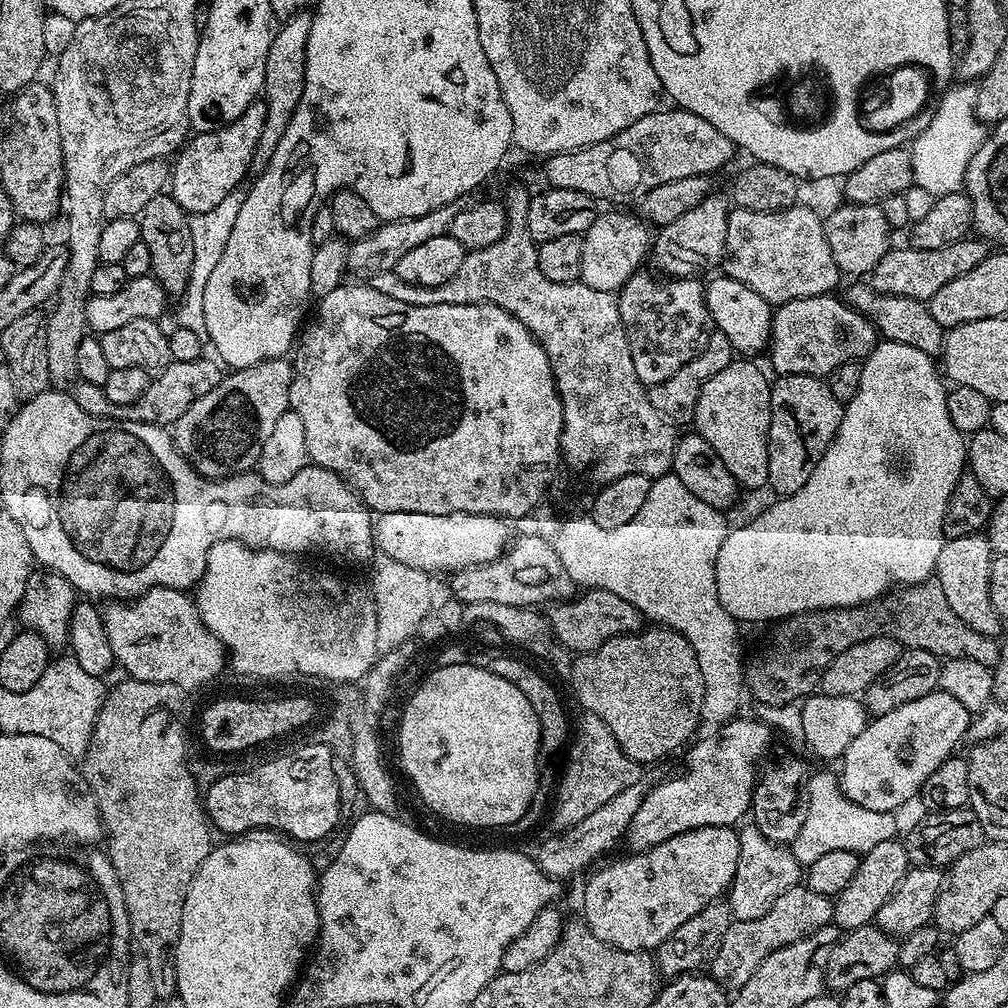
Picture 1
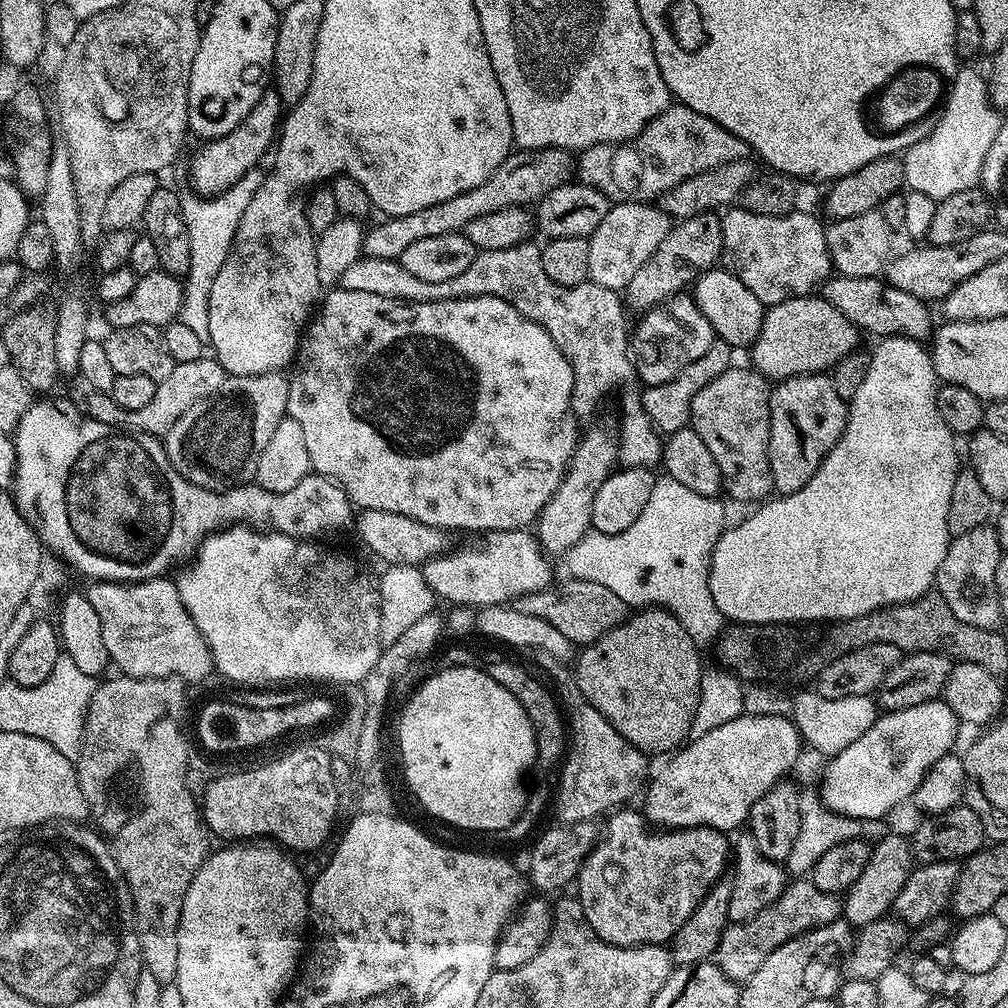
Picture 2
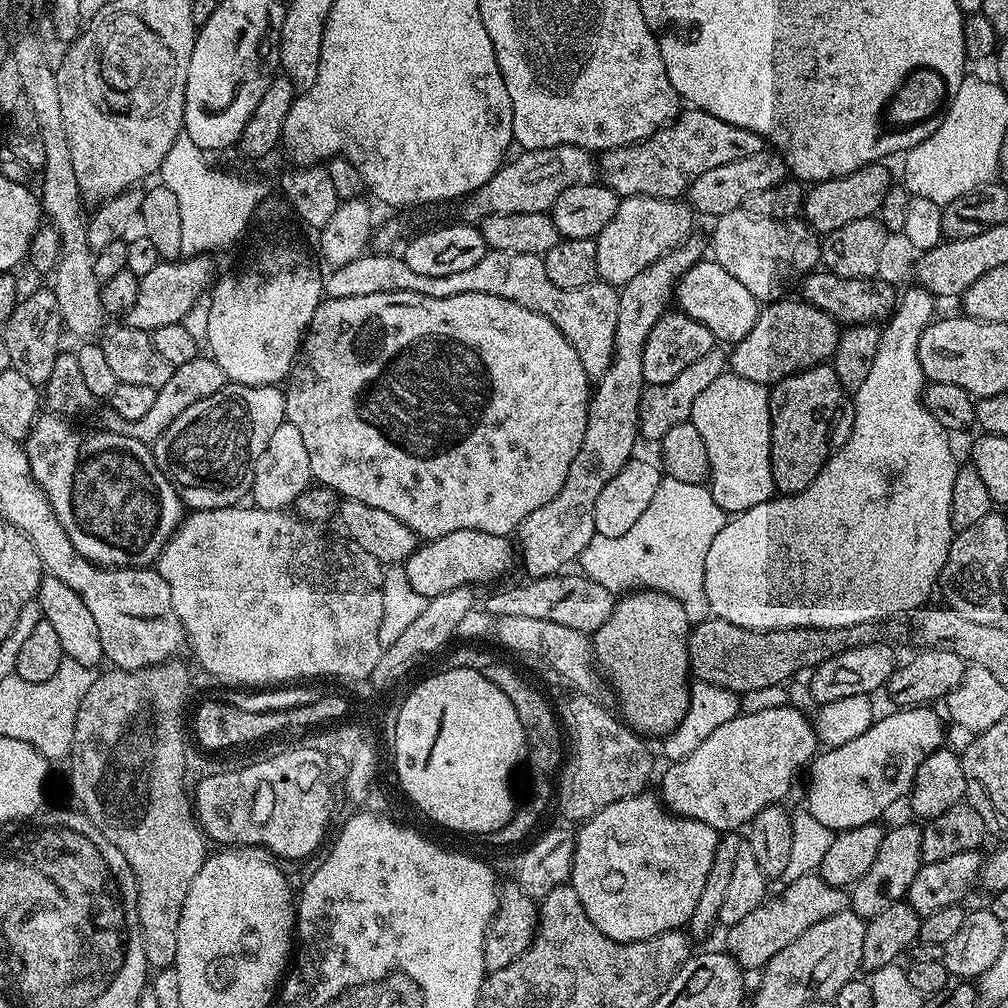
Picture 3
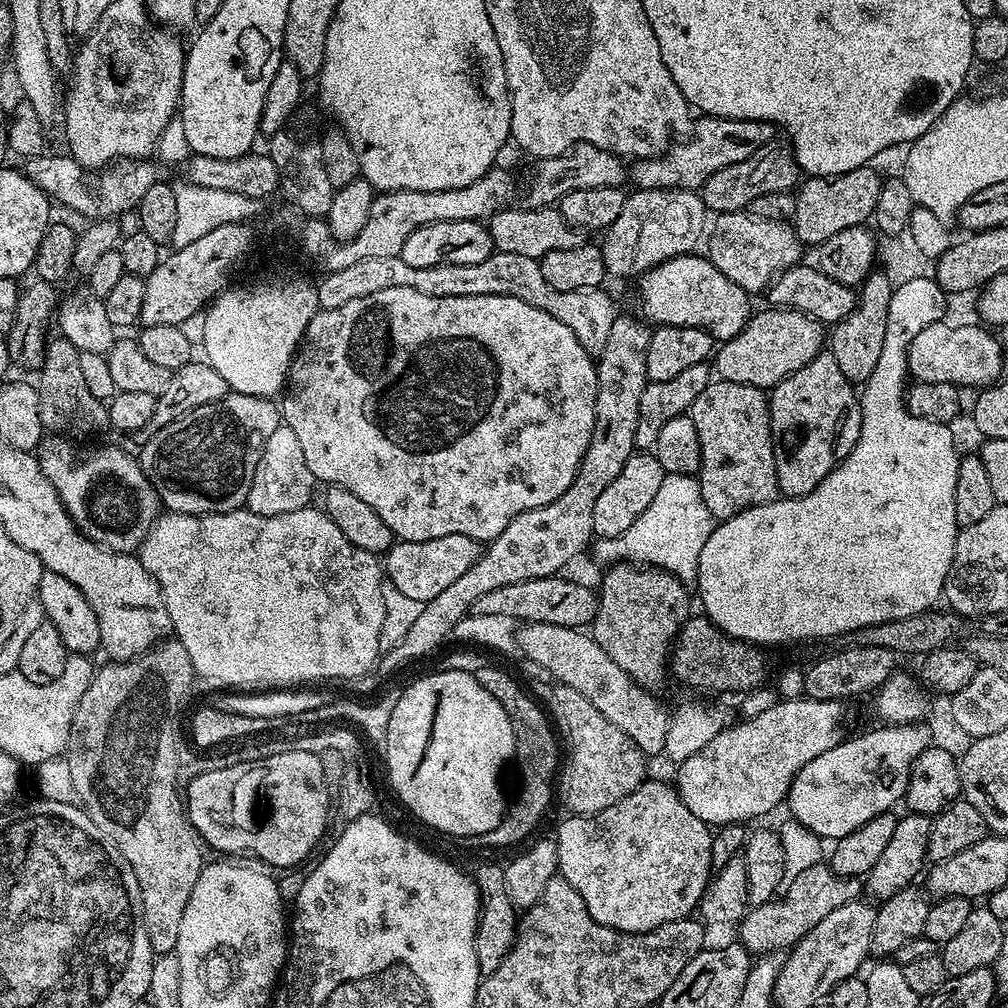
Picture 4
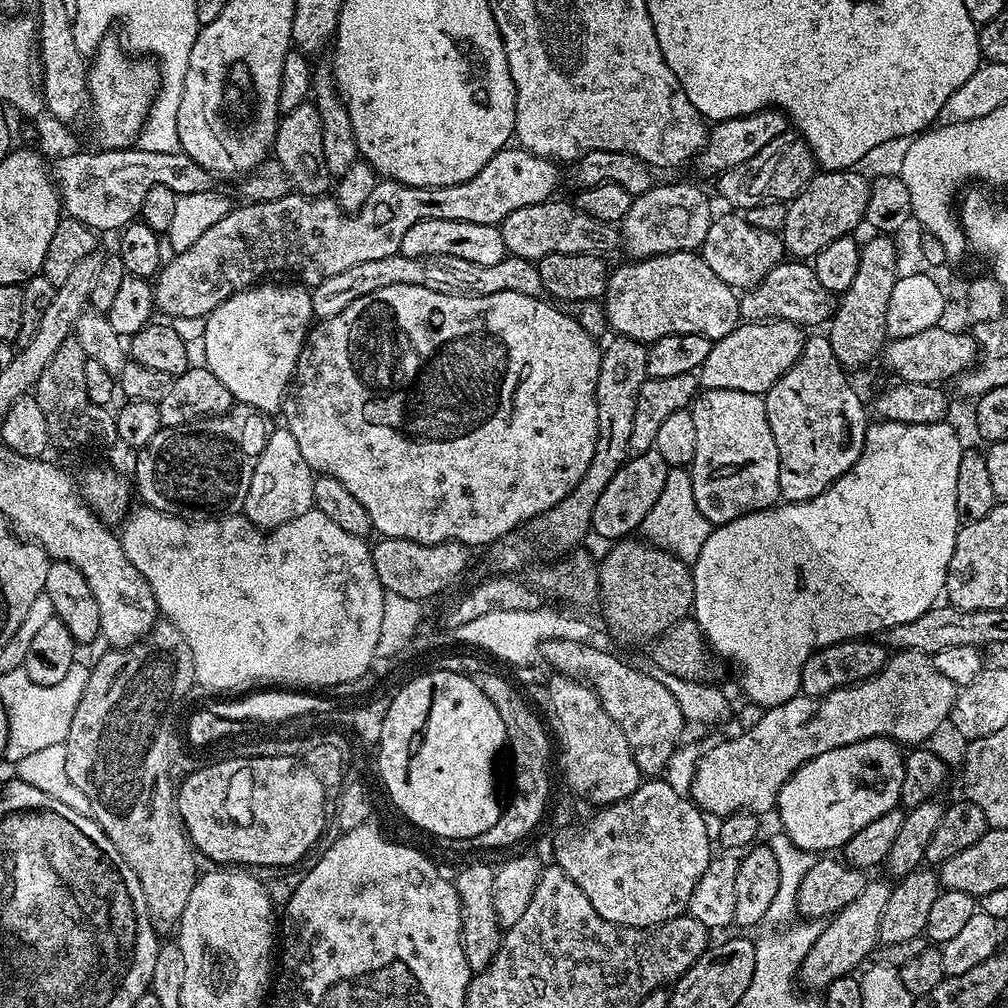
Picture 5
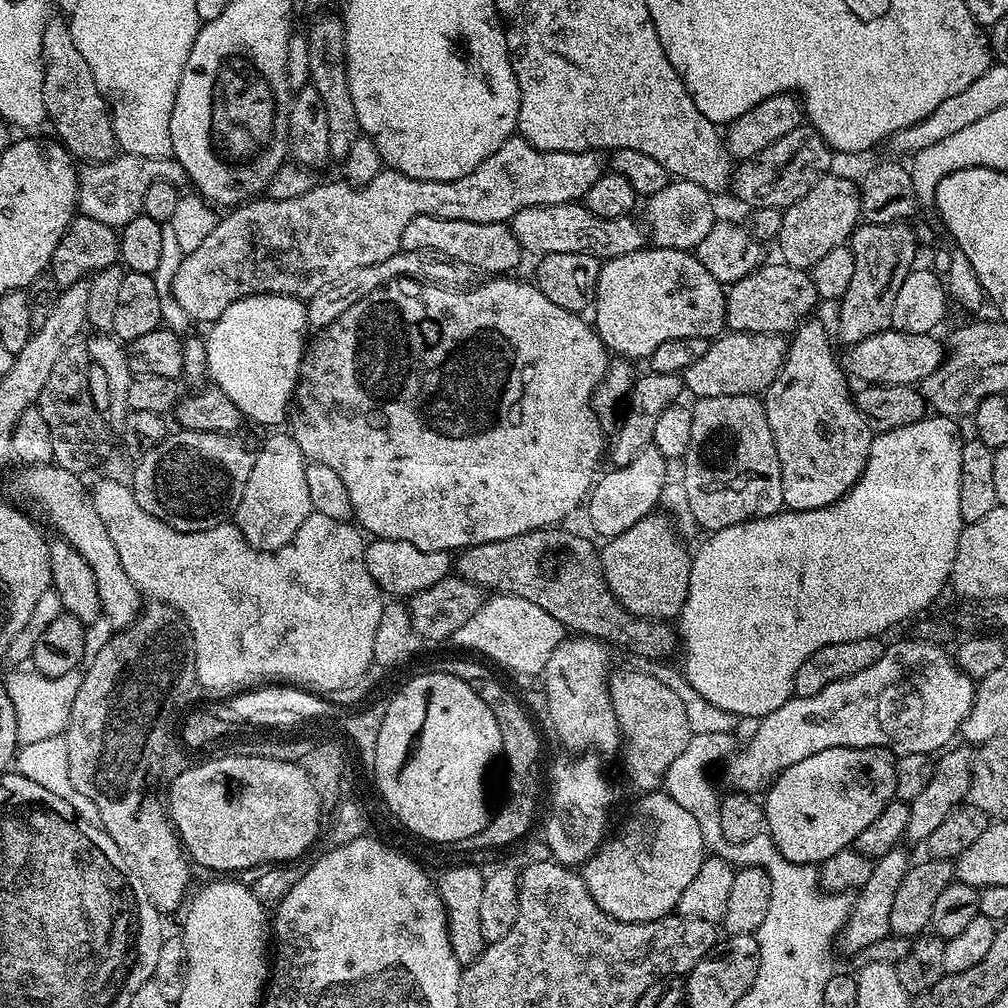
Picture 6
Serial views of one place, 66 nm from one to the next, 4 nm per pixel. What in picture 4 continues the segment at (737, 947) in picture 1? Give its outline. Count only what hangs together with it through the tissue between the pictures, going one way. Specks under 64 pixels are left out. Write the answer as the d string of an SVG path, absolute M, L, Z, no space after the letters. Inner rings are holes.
M824 862L810 866L786 884L779 898L749 907L738 925L739 943L757 957L779 953L779 948L791 949L806 934L810 934L822 918L838 910L838 906L846 906L846 902L861 899L861 896L862 884L857 877L834 874L834 870Z

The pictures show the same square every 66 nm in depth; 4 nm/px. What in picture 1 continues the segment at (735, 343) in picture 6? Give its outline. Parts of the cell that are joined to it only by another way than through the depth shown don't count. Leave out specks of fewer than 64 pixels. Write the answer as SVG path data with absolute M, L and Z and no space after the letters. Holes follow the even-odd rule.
M829 294L826 296L815 296L814 298L794 298L790 302L779 305L772 313L772 334L770 337L770 352L772 348L772 368L771 371L780 376L819 376L826 378L835 368L843 364L863 361L864 357L872 353L872 349L878 343L878 333L876 327L866 319L858 310L854 310L850 305L844 303L839 295Z

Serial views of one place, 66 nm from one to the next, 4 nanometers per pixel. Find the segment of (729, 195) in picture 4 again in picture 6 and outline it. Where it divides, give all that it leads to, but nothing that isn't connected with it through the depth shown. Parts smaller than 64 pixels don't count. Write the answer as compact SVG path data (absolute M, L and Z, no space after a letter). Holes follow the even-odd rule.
M801 123L799 128L790 130L790 134L778 138L766 150L759 152L754 158L745 160L735 165L730 185L731 195L736 195L742 203L753 208L778 208L786 209L814 182L818 182L823 176L829 175L834 153L828 143L818 134L818 130L811 124Z

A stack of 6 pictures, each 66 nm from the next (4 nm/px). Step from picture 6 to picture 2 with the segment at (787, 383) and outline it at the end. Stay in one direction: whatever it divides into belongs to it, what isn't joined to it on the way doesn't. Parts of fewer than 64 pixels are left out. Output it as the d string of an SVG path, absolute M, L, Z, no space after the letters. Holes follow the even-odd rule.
M824 374L792 376L773 387L768 453L772 486L779 495L794 494L814 478L826 454L830 454L838 438L842 438L848 421L848 405L849 401L834 390L831 379Z

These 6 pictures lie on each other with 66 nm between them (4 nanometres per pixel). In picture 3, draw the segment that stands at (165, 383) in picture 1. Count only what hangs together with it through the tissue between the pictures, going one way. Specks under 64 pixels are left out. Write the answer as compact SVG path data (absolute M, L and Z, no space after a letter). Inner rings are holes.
M197 354L190 362L173 368L166 386L156 389L154 403L145 416L123 420L118 418L118 414L112 408L104 406L101 407L99 427L103 431L117 432L126 438L134 438L138 442L151 446L163 434L166 426L170 426L170 422L174 422L174 418L178 418L182 410L186 410L186 406L194 406L194 402L202 402L202 398L210 398L210 394L218 394L218 390L222 390L225 383L226 377L222 366L218 366L218 362L213 360L211 355Z

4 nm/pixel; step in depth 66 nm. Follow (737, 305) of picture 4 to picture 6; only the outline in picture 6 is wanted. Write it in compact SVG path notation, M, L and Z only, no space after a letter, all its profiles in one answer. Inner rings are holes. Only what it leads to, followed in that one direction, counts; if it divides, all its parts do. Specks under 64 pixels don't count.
M645 246L634 254L622 254L601 263L594 301L594 327L609 353L620 358L647 358L662 342L670 342L670 338L721 335L726 328L725 295L725 285L716 280L691 251Z

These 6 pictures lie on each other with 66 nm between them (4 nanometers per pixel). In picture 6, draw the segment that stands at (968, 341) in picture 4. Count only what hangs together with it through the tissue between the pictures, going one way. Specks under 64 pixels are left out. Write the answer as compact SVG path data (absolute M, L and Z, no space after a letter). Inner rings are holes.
M889 330L887 332L879 332L870 338L866 338L862 342L851 345L847 349L848 364L846 360L846 372L849 377L862 380L865 385L874 384L909 384L919 385L930 374L934 374L934 370L938 370L940 363L944 361L946 355L945 345L940 345L935 340L935 335L926 332L898 332Z

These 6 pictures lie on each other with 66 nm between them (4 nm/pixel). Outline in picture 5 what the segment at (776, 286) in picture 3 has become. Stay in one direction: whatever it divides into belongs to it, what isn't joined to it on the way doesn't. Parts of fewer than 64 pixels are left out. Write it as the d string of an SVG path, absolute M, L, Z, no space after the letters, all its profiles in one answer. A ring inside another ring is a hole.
M717 215L706 233L704 243L699 247L699 255L704 257L706 266L722 278L732 288L747 290L760 284L774 266L785 259L784 241L779 235L770 230L758 230L758 226L750 226L743 215Z

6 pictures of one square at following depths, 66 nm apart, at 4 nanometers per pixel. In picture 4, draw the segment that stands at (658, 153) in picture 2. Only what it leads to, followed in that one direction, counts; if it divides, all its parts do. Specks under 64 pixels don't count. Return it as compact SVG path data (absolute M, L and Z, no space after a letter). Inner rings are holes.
M701 115L693 123L690 135L673 143L667 152L660 156L637 159L633 163L636 165L631 165L630 180L637 189L700 190L711 176L722 170L722 166L746 162L750 154L758 154L762 146L771 144L777 136L776 125L767 124L764 120L727 120L721 116Z

